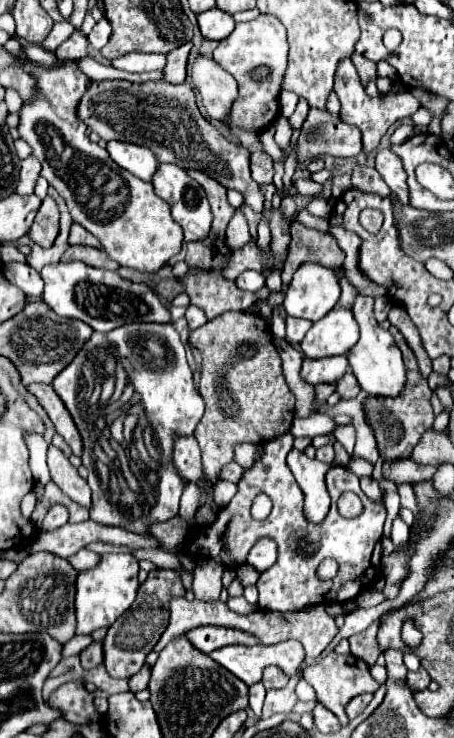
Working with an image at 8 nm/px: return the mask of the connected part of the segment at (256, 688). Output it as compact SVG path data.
M256 683L256 685L250 687L250 707L252 707L252 711L258 717L260 717L260 711L262 711L264 695L266 695L266 691L264 691L264 685L262 683Z

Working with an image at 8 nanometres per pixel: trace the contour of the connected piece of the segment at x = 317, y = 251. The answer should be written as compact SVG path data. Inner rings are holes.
M298 221L290 223L290 253L284 263L282 271L282 283L288 285L292 281L292 273L306 261L320 263L326 267L342 267L344 263L344 251L338 247L336 239L330 233L322 233L316 229L310 229Z

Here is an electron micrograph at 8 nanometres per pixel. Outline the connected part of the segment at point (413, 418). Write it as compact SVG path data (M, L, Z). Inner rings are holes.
M394 337L402 355L404 355L404 363L408 369L408 381L406 381L406 389L400 397L370 397L366 399L366 415L368 421L376 433L376 441L378 441L378 451L382 455L384 461L394 461L394 459L404 459L410 455L410 451L416 447L416 443L420 441L422 433L426 429L432 427L434 423L434 413L432 413L432 405L430 405L430 395L432 391L428 389L426 379L420 375L418 371L418 363L416 357L412 353L412 349L408 347L404 337Z

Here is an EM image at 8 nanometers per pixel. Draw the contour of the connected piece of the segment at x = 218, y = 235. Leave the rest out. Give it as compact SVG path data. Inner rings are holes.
M196 169L186 171L186 173L188 173L192 179L196 179L196 181L204 187L204 191L206 191L206 195L208 195L208 201L210 201L210 205L212 205L214 223L212 223L210 235L208 235L204 241L188 243L186 263L192 265L192 267L196 269L196 273L190 273L190 275L186 275L186 277L180 279L180 281L182 281L182 285L186 287L186 295L190 297L190 303L196 305L196 307L200 307L200 309L206 313L206 319L214 319L214 317L218 317L218 315L222 315L222 313L226 313L226 311L244 311L244 309L248 309L248 307L254 305L256 297L264 297L264 299L266 299L270 293L268 293L266 287L264 287L262 291L256 291L256 293L246 293L246 291L240 291L240 289L234 285L234 281L222 279L222 267L228 265L228 259L230 259L230 255L232 255L230 249L228 249L226 243L224 243L224 237L226 237L224 231L226 231L226 225L228 225L234 215L235 208L226 201L226 189L224 189L218 181L214 181L212 177L208 177L208 175L202 173L202 171L196 171Z

